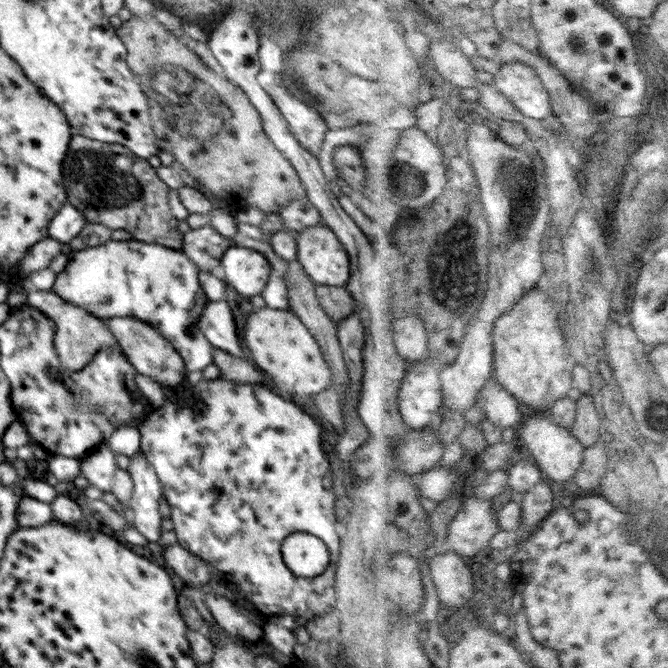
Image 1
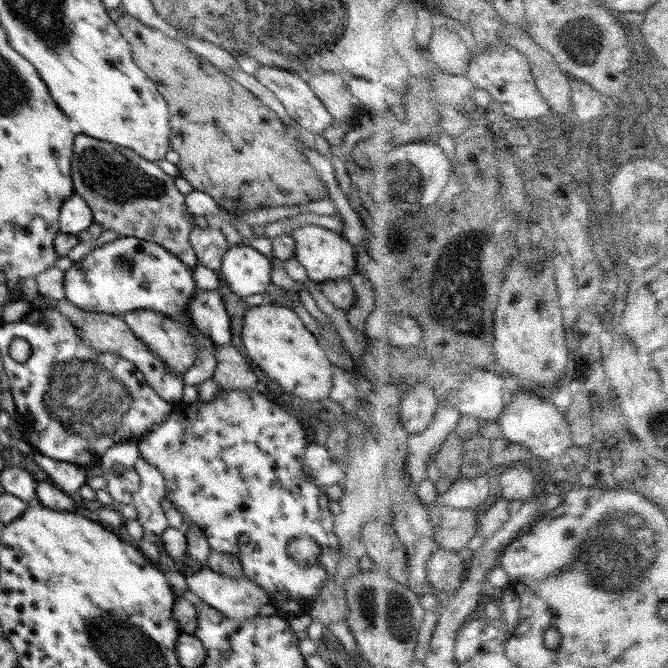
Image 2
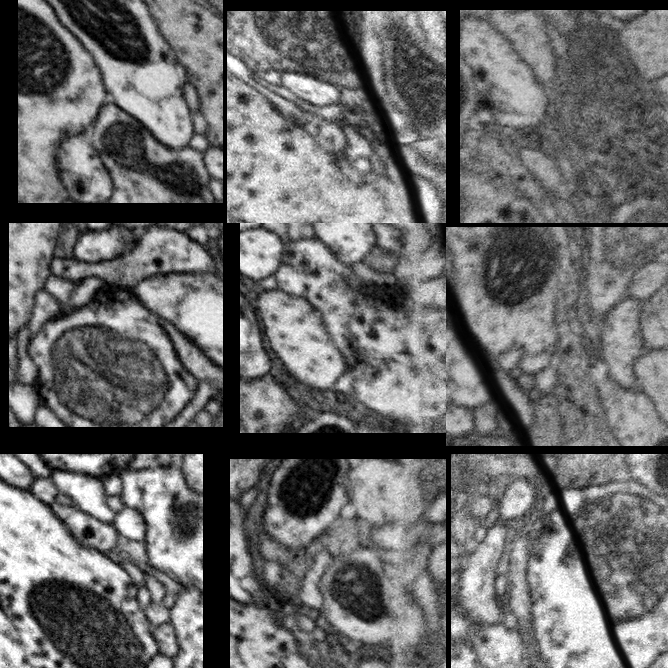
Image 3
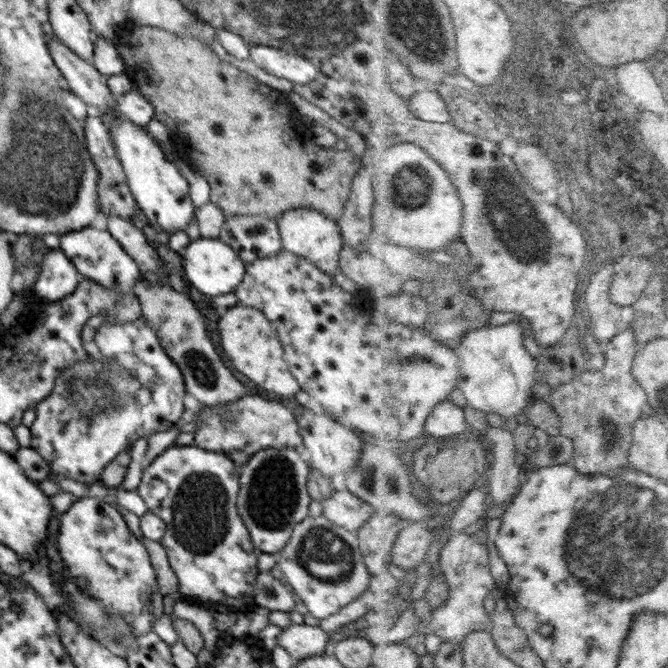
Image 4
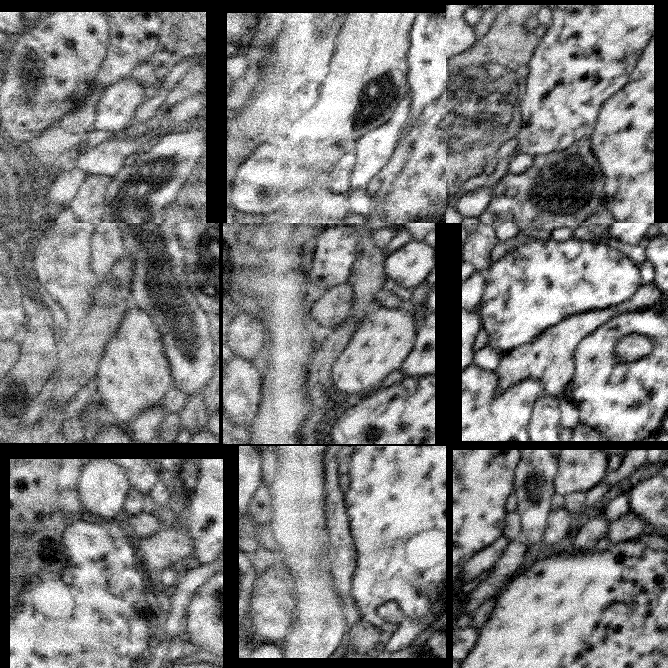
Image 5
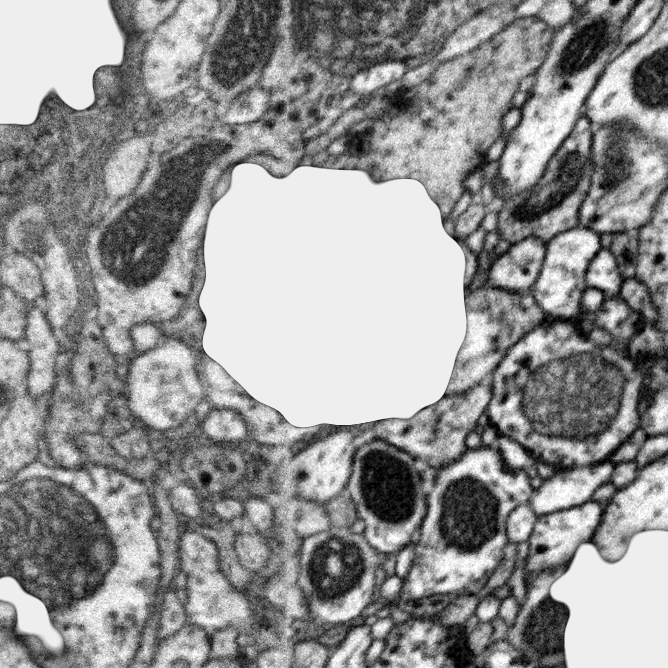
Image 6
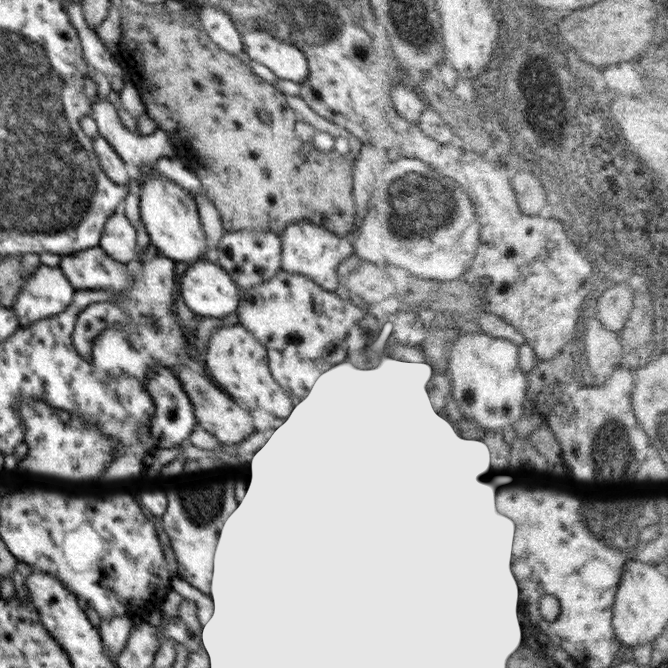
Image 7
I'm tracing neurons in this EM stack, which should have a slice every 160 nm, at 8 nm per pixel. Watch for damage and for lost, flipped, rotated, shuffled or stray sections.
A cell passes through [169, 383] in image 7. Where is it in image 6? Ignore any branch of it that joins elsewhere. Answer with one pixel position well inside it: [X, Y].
[569, 403]

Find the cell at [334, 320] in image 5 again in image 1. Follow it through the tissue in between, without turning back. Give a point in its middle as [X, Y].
[336, 301]

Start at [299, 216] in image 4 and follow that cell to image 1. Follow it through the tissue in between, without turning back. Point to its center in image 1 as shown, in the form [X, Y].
[319, 250]

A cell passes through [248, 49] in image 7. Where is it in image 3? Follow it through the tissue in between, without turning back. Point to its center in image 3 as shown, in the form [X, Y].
[316, 91]

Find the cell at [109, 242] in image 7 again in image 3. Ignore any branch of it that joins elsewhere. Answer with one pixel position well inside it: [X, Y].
[161, 250]

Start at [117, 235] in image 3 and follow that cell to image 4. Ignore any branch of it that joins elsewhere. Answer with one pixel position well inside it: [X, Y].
[57, 279]

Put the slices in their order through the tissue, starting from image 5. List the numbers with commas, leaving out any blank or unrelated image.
5, 1, 2, 3, 6, 4, 7

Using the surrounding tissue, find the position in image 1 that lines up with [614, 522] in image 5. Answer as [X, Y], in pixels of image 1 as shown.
[60, 518]

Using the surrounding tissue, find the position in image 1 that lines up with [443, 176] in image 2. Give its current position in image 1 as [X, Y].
[443, 176]

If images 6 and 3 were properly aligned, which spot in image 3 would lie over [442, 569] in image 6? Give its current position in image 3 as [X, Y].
[237, 580]

